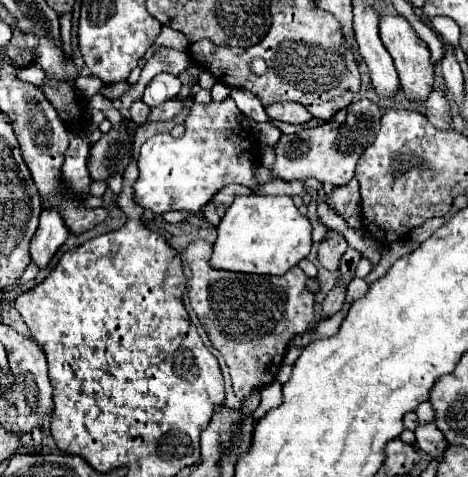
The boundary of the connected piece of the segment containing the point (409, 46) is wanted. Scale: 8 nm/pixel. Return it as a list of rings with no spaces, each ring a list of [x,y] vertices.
[[[386,15],[380,19],[380,37],[384,47],[394,59],[396,71],[400,75],[400,85],[410,101],[422,101],[428,97],[432,83],[434,83],[434,69],[430,63],[428,45],[418,37],[414,27],[402,15]]]

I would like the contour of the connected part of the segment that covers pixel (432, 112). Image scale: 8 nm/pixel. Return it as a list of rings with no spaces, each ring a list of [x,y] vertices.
[[[432,91],[428,101],[426,101],[426,105],[428,105],[428,113],[426,115],[432,121],[432,125],[436,125],[438,129],[450,129],[452,127],[450,121],[448,121],[450,105],[448,105],[448,99],[444,95],[440,95],[438,91]]]

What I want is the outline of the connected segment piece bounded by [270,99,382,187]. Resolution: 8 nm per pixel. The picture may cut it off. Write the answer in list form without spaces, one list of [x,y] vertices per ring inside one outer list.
[[[362,99],[358,103],[350,103],[344,107],[334,121],[322,123],[314,129],[306,129],[294,135],[282,135],[280,141],[274,147],[276,159],[270,167],[272,177],[280,177],[284,181],[296,181],[296,179],[318,179],[322,183],[332,185],[344,185],[354,177],[356,161],[360,159],[360,153],[374,141],[378,129],[380,129],[380,109],[376,103]]]

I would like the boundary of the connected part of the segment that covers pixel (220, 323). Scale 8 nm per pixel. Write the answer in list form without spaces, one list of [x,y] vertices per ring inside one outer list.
[[[196,239],[190,245],[182,249],[182,255],[192,271],[190,287],[188,287],[188,299],[198,315],[200,323],[204,325],[212,345],[222,353],[230,377],[232,377],[232,387],[234,393],[244,401],[254,389],[260,389],[268,383],[274,381],[280,363],[286,355],[288,341],[292,335],[300,335],[316,325],[314,319],[314,293],[308,289],[308,275],[300,267],[292,267],[288,273],[276,277],[276,275],[242,275],[242,273],[232,273],[232,271],[218,271],[210,267],[210,255],[212,255],[212,243],[204,239]]]

